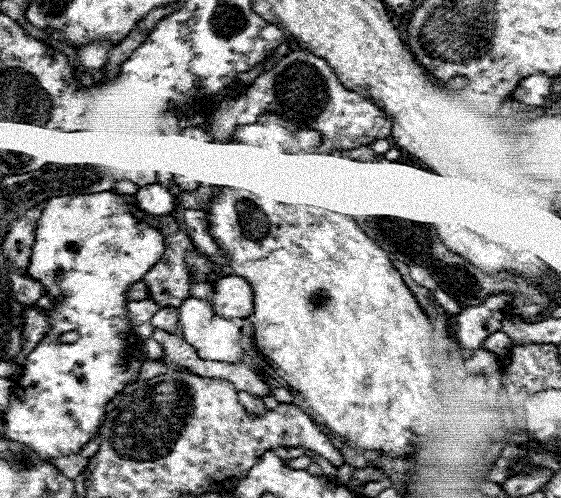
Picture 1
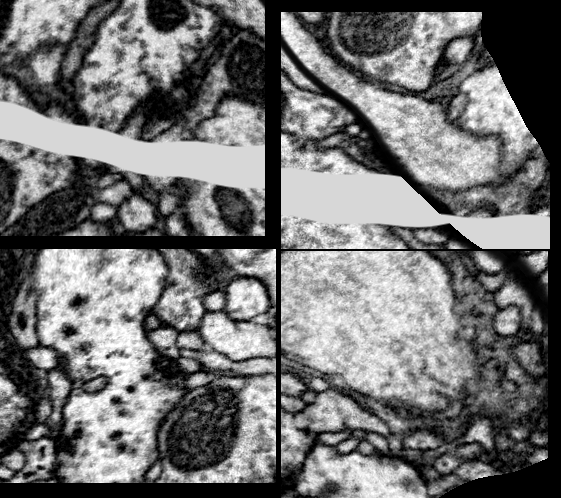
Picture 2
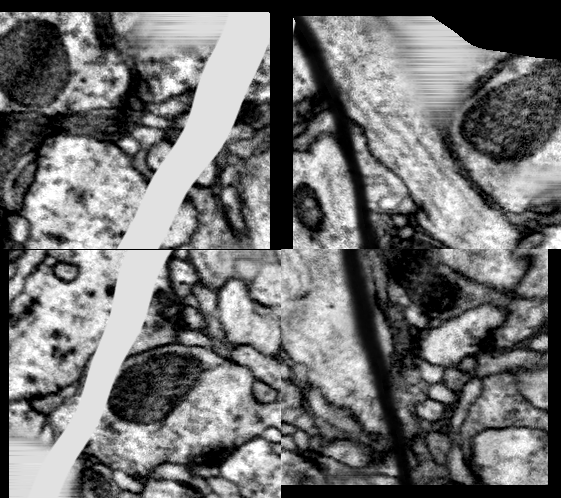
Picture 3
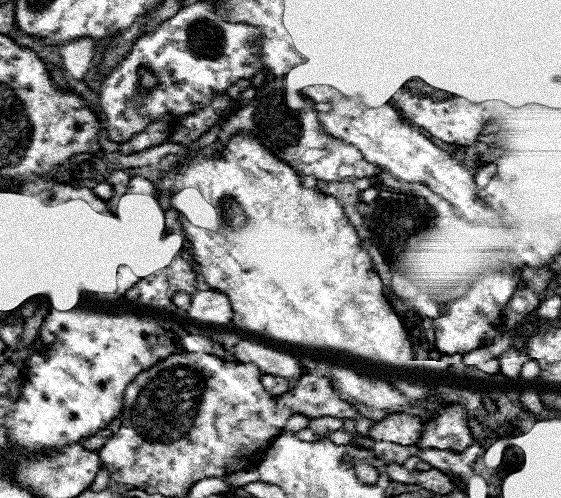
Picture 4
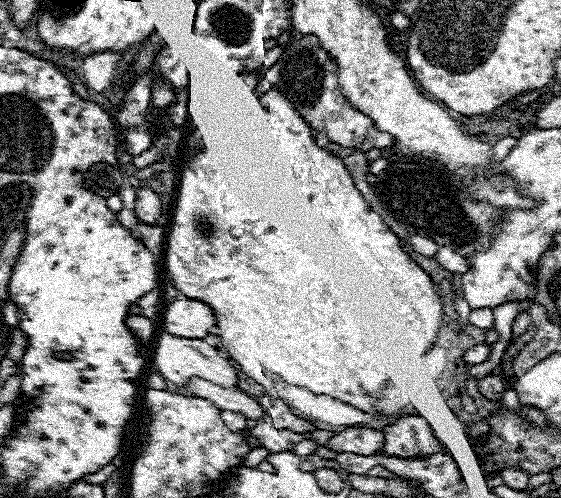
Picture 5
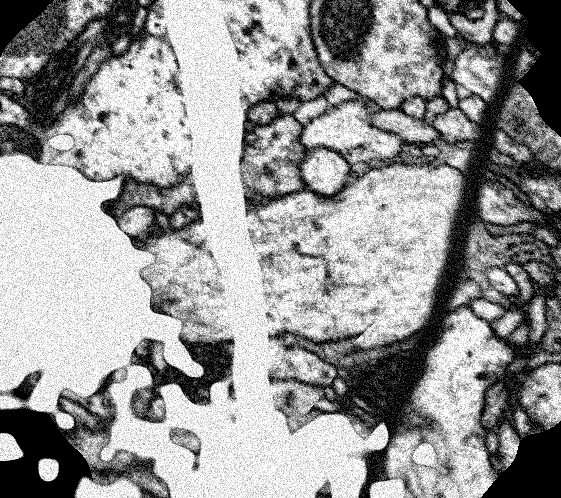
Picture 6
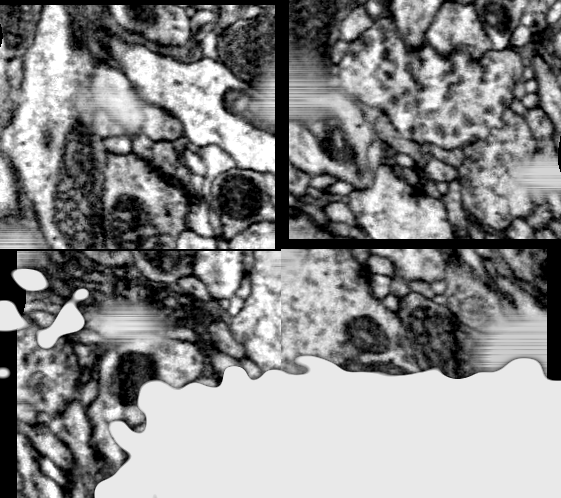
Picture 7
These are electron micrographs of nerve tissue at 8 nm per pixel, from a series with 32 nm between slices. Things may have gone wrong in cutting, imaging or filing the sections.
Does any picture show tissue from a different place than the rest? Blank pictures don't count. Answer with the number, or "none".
7

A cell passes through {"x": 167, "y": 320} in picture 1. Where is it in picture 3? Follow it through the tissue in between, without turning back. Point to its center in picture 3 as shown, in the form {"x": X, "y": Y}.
{"x": 208, "y": 302}

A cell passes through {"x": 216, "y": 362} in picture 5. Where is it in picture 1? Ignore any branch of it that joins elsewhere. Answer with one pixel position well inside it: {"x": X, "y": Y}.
{"x": 215, "y": 338}

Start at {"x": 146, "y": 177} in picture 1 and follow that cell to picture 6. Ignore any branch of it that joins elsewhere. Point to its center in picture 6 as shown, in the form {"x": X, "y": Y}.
{"x": 270, "y": 170}

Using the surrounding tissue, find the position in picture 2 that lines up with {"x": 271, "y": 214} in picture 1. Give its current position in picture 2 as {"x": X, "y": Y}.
{"x": 254, "y": 198}

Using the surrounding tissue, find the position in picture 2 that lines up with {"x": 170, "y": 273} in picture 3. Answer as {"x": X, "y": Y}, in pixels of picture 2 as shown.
{"x": 154, "y": 344}

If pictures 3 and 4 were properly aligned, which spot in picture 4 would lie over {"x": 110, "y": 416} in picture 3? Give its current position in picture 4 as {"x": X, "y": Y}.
{"x": 136, "y": 438}

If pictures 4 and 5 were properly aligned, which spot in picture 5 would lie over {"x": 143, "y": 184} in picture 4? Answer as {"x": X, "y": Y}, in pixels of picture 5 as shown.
{"x": 150, "y": 199}

